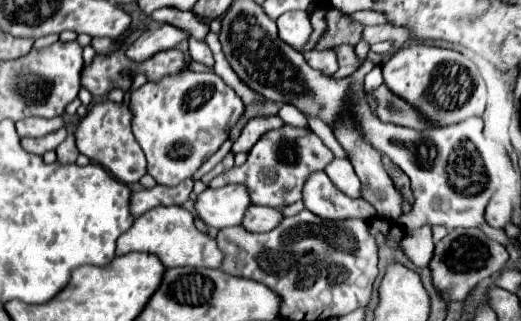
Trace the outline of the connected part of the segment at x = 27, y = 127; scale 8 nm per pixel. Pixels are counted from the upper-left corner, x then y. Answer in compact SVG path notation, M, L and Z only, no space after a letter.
M24 118L16 122L18 136L46 136L64 126L62 118Z

